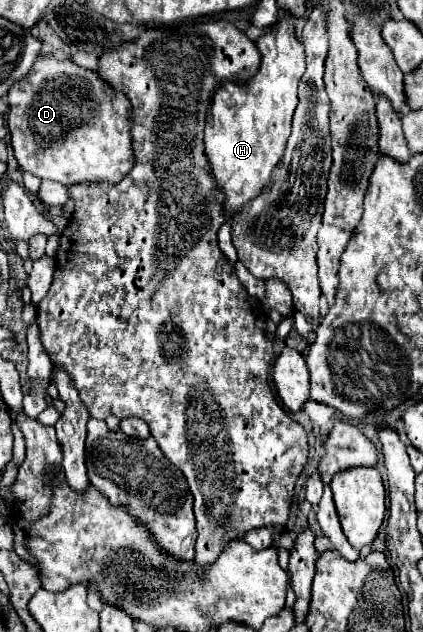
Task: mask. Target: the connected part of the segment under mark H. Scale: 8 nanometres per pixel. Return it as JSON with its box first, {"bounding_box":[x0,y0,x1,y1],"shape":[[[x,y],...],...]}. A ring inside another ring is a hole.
{"bounding_box":[204,20,304,214],"shape":[[[278,20],[274,30],[256,40],[262,52],[258,74],[246,84],[224,82],[212,98],[204,128],[204,154],[208,158],[210,176],[216,186],[226,194],[226,214],[236,214],[240,206],[256,198],[270,174],[284,154],[288,134],[292,132],[292,114],[298,102],[298,84],[304,74],[304,46],[296,38],[294,22]]]}

